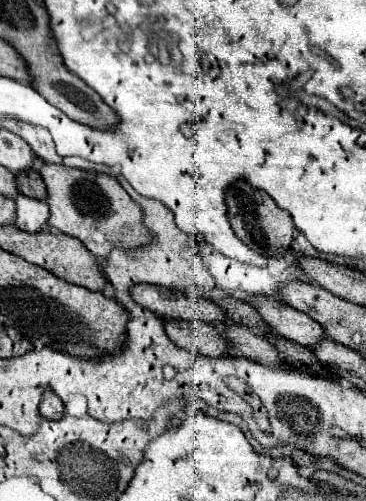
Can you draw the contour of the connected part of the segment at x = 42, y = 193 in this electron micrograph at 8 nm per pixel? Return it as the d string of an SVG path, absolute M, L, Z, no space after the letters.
M32 169L26 173L20 173L16 177L16 185L18 185L20 193L28 195L30 199L40 199L40 201L46 199L46 185L44 185L40 173L36 173Z

